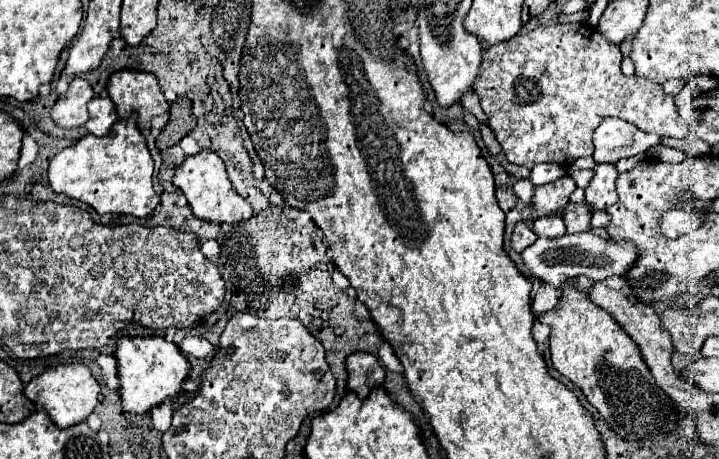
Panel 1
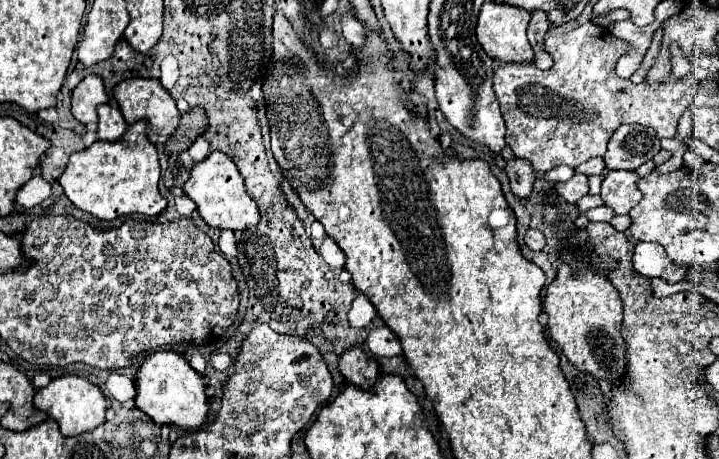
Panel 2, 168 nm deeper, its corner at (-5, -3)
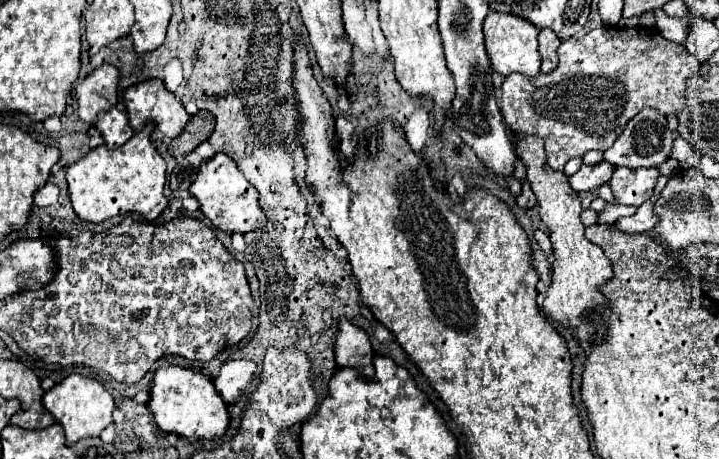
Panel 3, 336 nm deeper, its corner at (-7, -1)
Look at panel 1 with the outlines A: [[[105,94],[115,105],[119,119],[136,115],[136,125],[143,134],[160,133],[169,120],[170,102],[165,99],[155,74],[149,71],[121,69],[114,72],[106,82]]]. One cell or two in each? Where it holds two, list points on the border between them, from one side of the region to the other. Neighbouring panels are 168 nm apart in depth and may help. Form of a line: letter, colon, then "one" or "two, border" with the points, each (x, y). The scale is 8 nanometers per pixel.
A: one

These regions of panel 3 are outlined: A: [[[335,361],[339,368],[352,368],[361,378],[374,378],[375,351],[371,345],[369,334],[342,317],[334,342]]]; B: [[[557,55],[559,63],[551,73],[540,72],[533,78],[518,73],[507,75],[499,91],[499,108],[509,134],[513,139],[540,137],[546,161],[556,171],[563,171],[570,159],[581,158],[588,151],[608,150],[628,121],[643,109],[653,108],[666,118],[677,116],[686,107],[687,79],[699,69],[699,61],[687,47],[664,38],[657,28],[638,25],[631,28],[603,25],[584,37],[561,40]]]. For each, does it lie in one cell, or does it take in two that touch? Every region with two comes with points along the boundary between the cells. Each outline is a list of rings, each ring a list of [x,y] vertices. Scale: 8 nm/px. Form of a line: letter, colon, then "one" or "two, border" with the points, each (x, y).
A: one
B: one

